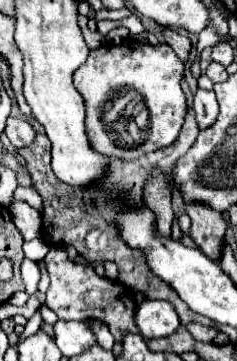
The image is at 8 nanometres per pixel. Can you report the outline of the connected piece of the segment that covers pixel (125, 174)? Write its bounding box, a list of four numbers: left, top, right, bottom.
[18,110,214,326]

